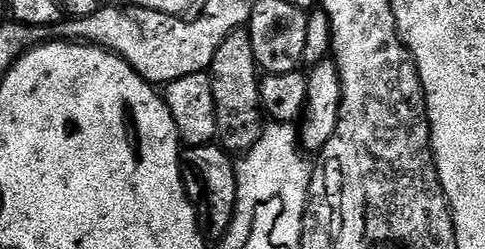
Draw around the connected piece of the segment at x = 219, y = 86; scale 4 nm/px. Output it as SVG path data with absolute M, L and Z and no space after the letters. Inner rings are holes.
M246 29L235 30L217 50L209 77L215 101L215 133L218 141L228 152L245 152L263 135L265 125L263 105L259 99L261 71L255 64L251 35Z

